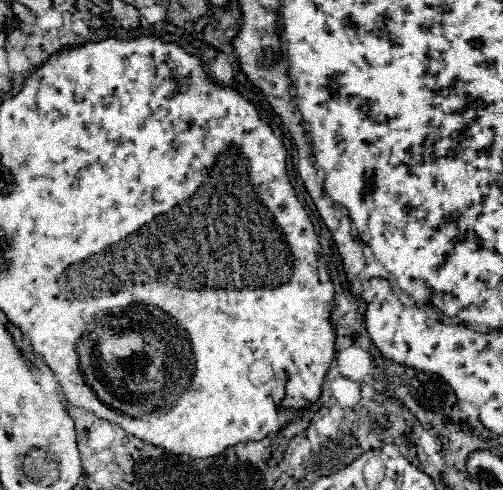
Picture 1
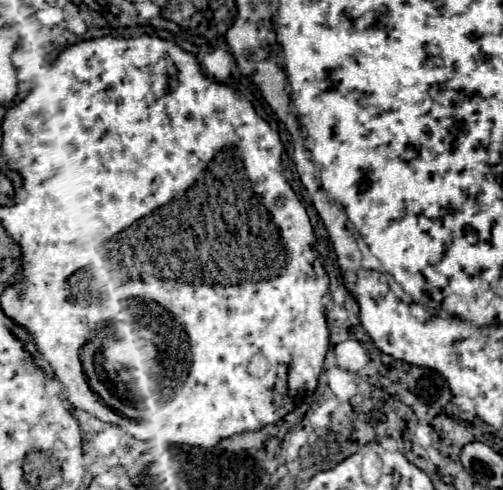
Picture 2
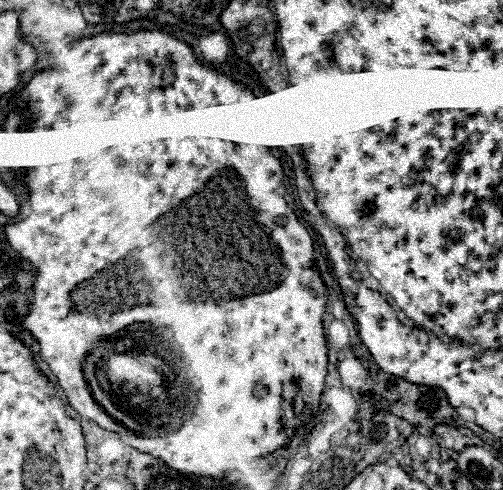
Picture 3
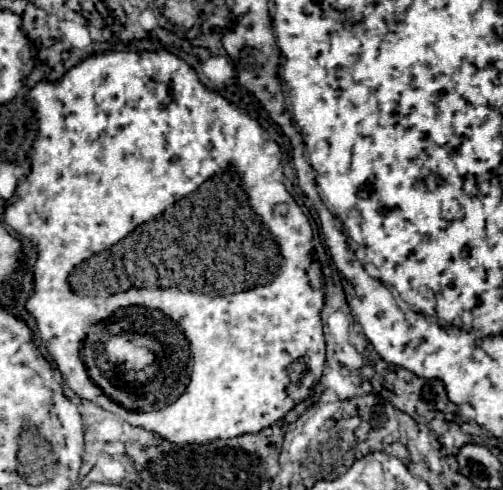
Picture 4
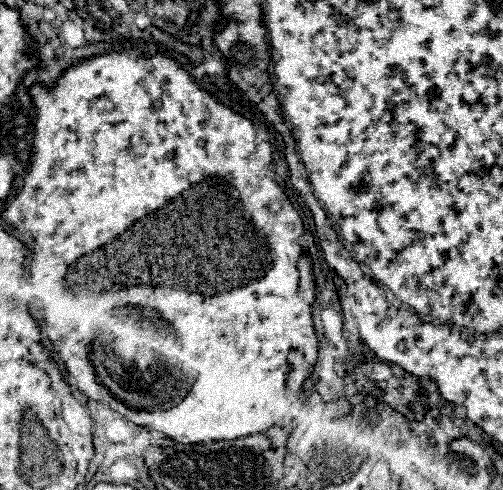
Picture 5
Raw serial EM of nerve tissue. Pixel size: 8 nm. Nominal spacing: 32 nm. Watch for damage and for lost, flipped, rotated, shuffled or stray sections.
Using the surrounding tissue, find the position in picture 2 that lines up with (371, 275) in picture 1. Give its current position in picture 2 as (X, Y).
(368, 269)

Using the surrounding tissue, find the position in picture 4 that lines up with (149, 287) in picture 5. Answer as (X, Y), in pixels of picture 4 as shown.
(155, 290)

